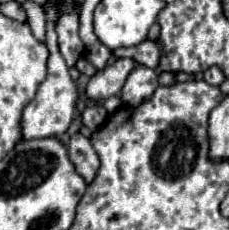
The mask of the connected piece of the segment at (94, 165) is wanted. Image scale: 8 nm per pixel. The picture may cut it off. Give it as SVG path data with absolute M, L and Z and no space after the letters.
M74 133L68 141L68 155L74 163L76 171L86 179L86 183L92 183L96 179L96 173L100 169L100 159L90 143L82 133Z

